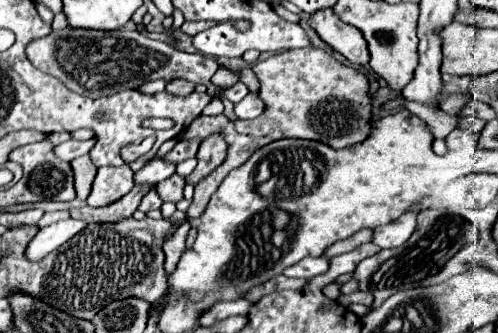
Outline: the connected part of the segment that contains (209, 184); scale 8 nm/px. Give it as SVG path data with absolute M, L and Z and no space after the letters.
M316 47L292 49L292 51L276 53L266 61L258 61L252 67L252 71L260 81L260 97L266 103L266 111L260 117L248 121L242 119L230 121L226 119L226 115L218 115L218 117L200 115L182 133L182 137L208 137L212 133L224 133L224 139L230 145L224 163L195 185L192 205L186 211L188 215L186 219L192 219L194 215L202 215L210 201L210 195L219 187L220 181L232 169L246 163L256 149L268 143L280 139L310 139L310 141L326 143L332 149L344 149L362 143L370 135L372 95L368 91L370 89L368 77L354 67L342 65L330 53Z

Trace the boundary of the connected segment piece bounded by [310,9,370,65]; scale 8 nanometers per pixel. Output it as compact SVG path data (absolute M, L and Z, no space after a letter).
M332 9L316 11L310 17L310 25L322 41L326 41L340 55L344 55L352 65L368 65L370 53L362 33L356 27L342 23Z

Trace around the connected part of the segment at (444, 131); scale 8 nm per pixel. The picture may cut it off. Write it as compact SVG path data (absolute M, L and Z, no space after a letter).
M406 101L406 109L412 111L416 117L420 117L428 131L432 133L434 139L444 139L454 127L456 127L456 119L458 117L452 117L452 115L446 115L430 105L424 105L424 103L412 103L412 101Z

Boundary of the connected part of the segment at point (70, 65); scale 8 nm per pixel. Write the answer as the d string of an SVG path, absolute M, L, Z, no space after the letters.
M64 27L60 31L52 31L46 37L30 41L26 57L36 69L58 77L68 89L92 99L114 95L124 89L138 89L146 81L154 79L188 79L192 83L202 83L206 85L206 93L210 97L216 97L220 91L220 87L210 81L220 67L216 59L198 52L190 54L179 51L138 31L116 29L112 33L104 33Z

